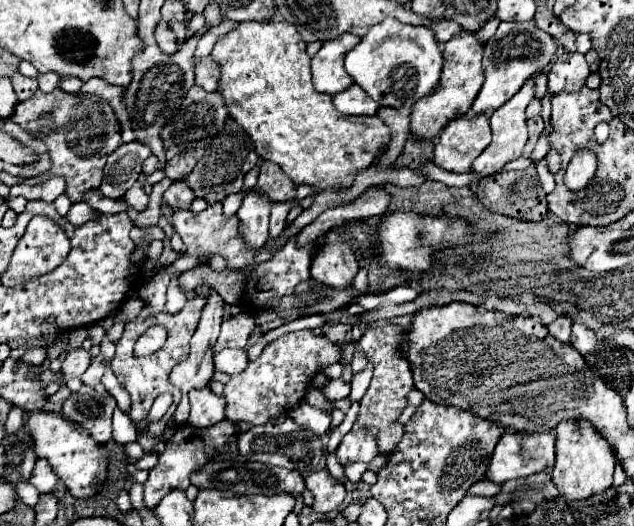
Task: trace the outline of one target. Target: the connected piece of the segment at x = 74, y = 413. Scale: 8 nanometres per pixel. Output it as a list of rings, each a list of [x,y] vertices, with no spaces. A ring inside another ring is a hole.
[[[83,385],[77,393],[71,393],[63,403],[63,417],[79,423],[89,435],[107,443],[111,439],[111,413],[115,409],[113,397],[101,397],[95,389]]]

